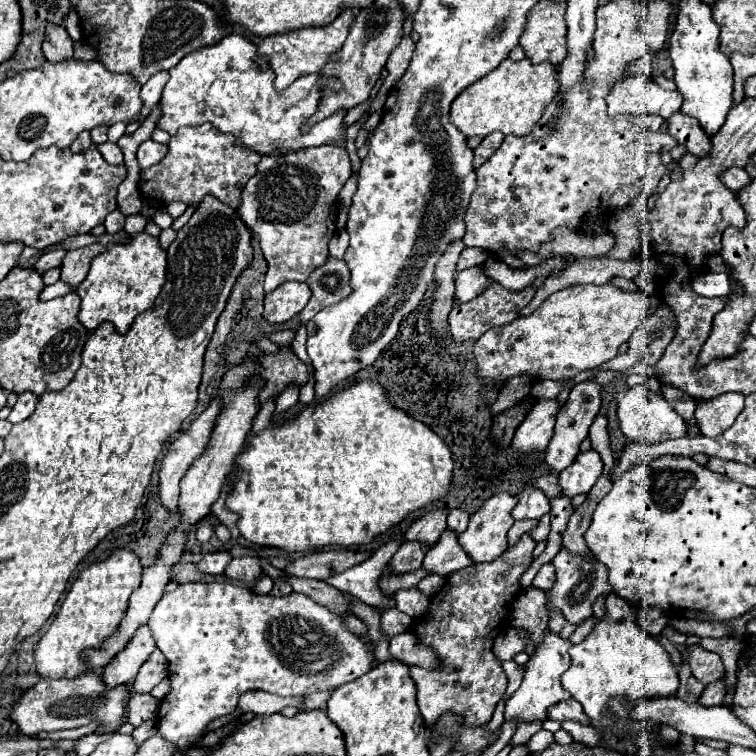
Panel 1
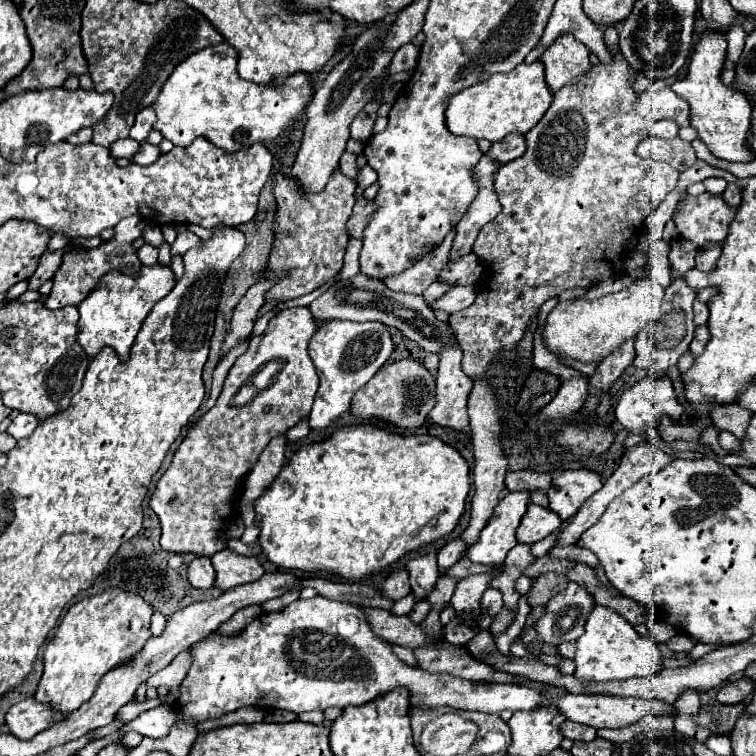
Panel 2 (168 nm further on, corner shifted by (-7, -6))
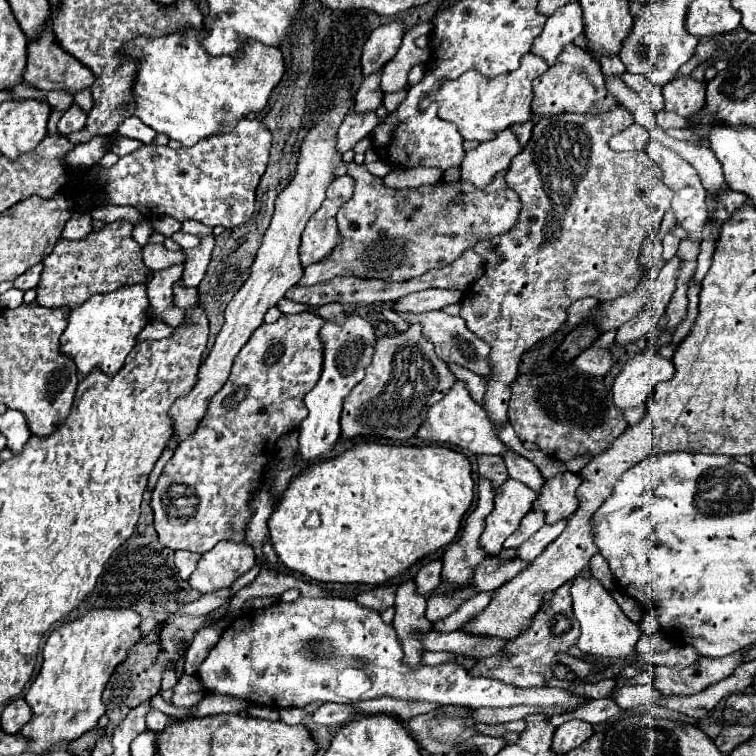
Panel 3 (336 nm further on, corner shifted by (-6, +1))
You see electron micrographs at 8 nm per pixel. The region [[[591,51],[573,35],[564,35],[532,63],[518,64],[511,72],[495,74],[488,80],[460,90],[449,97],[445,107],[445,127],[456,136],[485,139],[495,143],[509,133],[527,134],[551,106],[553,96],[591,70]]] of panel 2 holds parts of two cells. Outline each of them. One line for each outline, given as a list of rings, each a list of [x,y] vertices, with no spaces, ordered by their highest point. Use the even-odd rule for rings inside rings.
[[[564,35],[541,55],[545,83],[554,95],[564,86],[572,85],[591,70],[591,51],[573,35]]]
[[[544,62],[518,64],[511,72],[495,74],[488,80],[460,90],[449,97],[445,107],[445,127],[456,136],[485,139],[495,143],[509,133],[527,134],[551,106],[553,94],[545,83]]]

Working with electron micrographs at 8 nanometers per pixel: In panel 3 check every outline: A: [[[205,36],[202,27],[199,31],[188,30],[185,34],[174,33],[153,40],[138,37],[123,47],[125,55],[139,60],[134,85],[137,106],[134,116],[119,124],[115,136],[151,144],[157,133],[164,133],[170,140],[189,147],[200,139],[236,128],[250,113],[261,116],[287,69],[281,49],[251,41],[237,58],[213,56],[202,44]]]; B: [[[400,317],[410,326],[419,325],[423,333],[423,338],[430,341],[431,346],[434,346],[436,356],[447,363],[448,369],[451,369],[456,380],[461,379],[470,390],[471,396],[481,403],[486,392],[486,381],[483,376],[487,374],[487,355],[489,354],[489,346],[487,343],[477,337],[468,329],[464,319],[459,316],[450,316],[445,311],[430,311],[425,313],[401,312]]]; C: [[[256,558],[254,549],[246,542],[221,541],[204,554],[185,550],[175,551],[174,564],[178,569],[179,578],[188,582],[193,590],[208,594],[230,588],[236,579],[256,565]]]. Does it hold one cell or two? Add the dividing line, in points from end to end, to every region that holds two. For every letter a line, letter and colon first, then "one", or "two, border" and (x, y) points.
A: two, border (134, 116), (137, 116), (156, 133)
B: two, border (447, 363), (454, 362), (460, 364), (482, 376)
C: two, border (201, 554), (197, 561), (197, 566), (188, 581)

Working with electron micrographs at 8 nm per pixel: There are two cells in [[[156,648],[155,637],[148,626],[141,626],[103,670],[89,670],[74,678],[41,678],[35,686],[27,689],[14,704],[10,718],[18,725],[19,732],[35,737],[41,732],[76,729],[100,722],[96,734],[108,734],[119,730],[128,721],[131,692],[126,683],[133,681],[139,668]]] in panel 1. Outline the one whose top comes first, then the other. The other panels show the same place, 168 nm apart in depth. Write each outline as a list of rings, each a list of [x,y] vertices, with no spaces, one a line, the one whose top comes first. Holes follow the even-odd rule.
[[[141,626],[109,664],[102,670],[102,682],[109,688],[119,687],[133,681],[138,675],[139,668],[144,664],[156,648],[155,637],[148,626]]]
[[[89,670],[74,678],[41,678],[27,689],[14,704],[10,718],[18,725],[19,732],[35,737],[41,732],[76,729],[100,722],[96,734],[108,734],[119,730],[128,721],[131,692],[126,683],[119,687],[107,687],[102,682],[102,670]]]

